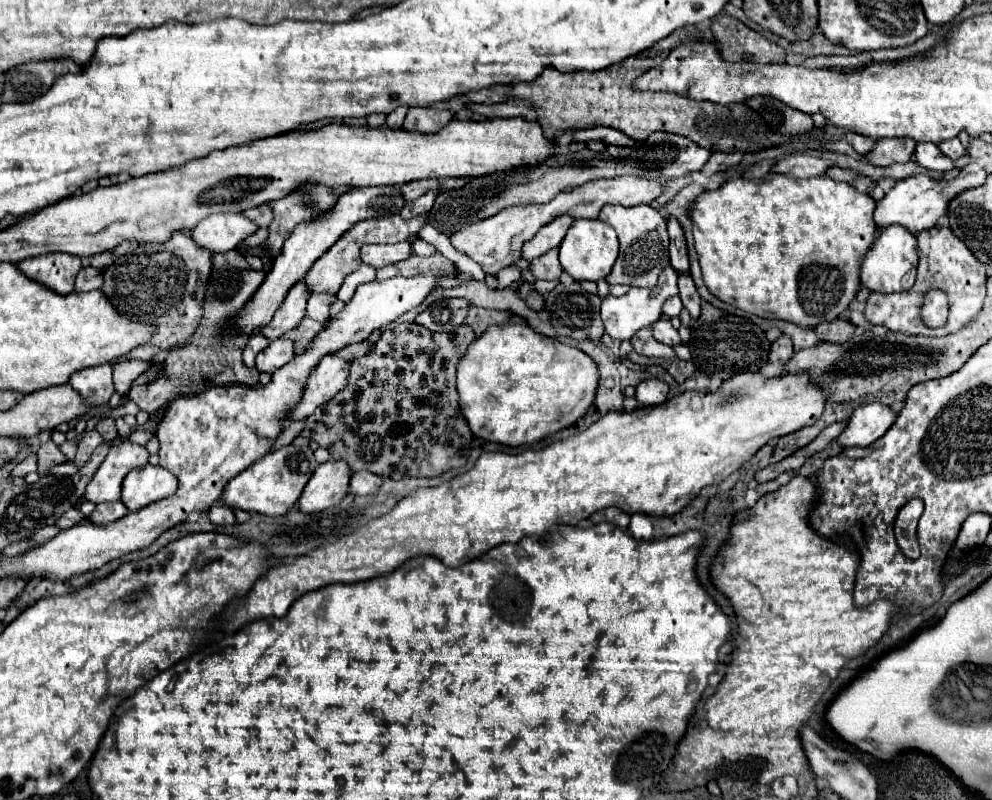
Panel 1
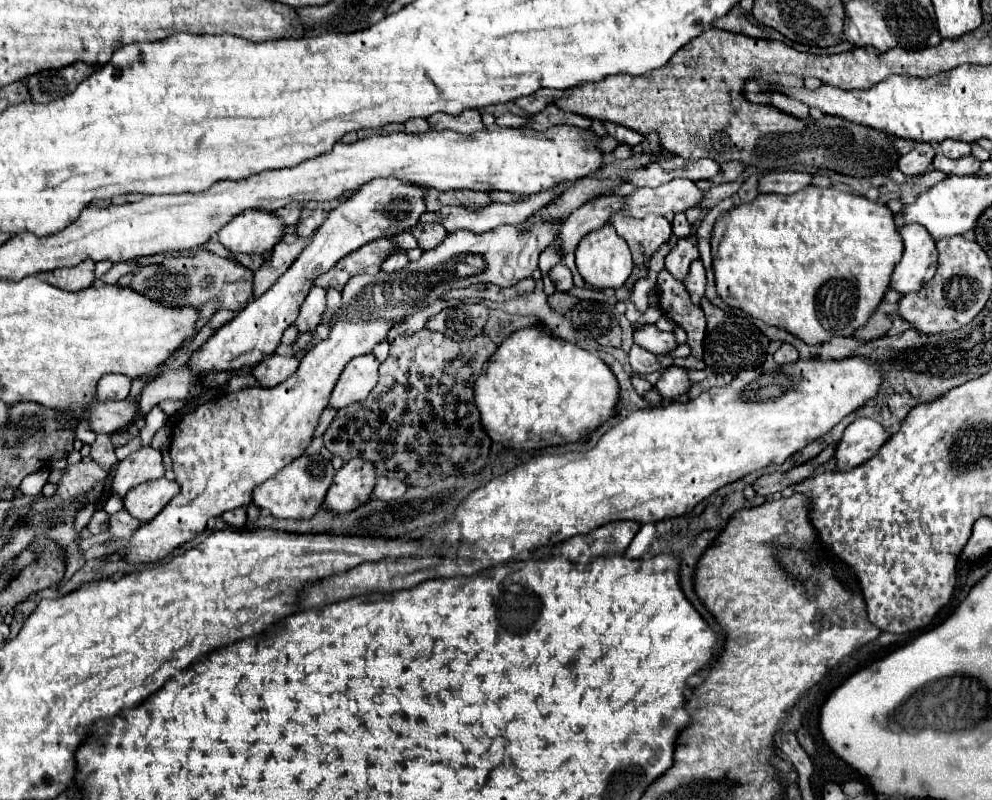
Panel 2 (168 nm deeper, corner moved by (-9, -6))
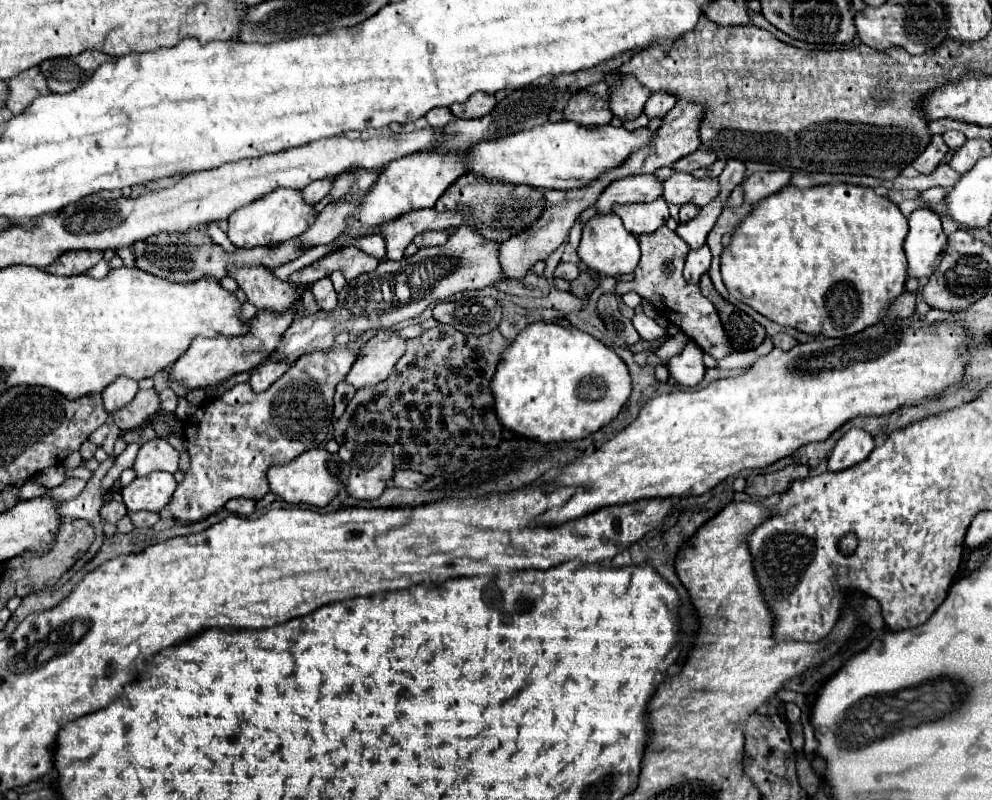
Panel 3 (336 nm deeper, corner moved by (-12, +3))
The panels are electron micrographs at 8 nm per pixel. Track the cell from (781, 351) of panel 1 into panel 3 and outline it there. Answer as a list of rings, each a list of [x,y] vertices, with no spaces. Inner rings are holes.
[[[778,333],[778,335],[774,335],[772,339],[774,339],[774,345],[780,347],[780,349],[784,349],[784,351],[790,351],[790,349],[798,343],[798,341],[796,341],[792,335],[788,335],[788,333]]]

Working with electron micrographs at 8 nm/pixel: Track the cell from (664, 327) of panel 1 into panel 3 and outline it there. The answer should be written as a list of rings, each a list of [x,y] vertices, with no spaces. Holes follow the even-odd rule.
[[[636,313],[634,319],[632,319],[632,325],[636,327],[640,339],[652,341],[652,339],[658,339],[658,337],[666,337],[666,329],[660,327],[654,319],[646,317],[644,313]]]

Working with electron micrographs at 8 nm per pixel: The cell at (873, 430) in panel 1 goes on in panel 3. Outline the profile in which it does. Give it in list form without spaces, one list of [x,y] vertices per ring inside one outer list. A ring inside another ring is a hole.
[[[852,427],[838,439],[828,459],[828,471],[842,471],[856,463],[862,463],[874,449],[874,437],[860,427]]]

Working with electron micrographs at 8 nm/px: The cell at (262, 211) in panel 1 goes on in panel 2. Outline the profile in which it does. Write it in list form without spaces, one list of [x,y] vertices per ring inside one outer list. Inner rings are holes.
[[[291,202],[289,206],[285,206],[285,208],[277,210],[275,214],[277,214],[279,218],[283,218],[283,220],[285,220],[285,224],[289,226],[289,224],[297,224],[297,220],[299,220],[299,216],[301,216],[301,210],[303,210],[303,208],[305,208],[305,204]]]

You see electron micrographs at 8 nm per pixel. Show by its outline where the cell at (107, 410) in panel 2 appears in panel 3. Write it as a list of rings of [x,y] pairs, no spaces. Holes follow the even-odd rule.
[[[140,389],[136,397],[128,405],[124,405],[124,409],[118,409],[110,417],[122,431],[128,431],[150,423],[156,413],[160,413],[160,399],[156,399],[156,391]]]

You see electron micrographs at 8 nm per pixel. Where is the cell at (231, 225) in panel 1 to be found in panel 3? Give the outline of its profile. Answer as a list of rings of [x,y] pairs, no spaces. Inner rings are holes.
[[[276,189],[256,201],[252,201],[246,207],[236,209],[230,217],[228,217],[228,239],[236,245],[236,247],[244,247],[244,249],[252,249],[258,245],[278,245],[284,243],[288,239],[298,237],[300,233],[304,233],[304,229],[316,219],[316,211],[312,205],[304,205],[302,193],[294,191],[294,189]]]

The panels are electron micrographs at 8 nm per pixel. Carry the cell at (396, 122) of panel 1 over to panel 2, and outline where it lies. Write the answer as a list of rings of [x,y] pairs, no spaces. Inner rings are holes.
[[[413,118],[413,120],[405,122],[405,130],[407,132],[427,132],[427,130],[431,130],[431,126],[425,118]]]

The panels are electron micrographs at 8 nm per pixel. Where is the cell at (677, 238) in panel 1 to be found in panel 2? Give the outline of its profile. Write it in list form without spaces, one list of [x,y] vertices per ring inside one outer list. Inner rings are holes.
[[[677,214],[677,216],[673,218],[673,234],[675,234],[677,238],[685,238],[685,236],[689,236],[689,232],[691,232],[691,224],[687,222],[685,214]]]

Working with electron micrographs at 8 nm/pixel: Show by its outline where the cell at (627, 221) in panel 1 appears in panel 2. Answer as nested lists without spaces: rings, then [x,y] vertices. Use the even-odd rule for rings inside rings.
[[[613,212],[609,222],[615,226],[617,234],[629,244],[633,264],[637,266],[647,264],[649,256],[653,256],[653,252],[671,236],[671,224],[657,214],[649,214],[637,220],[625,212]]]

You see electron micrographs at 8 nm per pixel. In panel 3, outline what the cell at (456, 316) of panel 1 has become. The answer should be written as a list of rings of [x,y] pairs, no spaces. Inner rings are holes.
[[[464,297],[438,303],[432,309],[432,317],[466,335],[484,335],[498,327],[502,307],[492,297]]]

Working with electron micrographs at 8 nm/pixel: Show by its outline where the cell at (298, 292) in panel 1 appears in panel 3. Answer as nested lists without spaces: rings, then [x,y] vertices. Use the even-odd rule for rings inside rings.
[[[328,277],[312,283],[310,291],[314,293],[314,299],[320,305],[320,311],[334,311],[336,309],[336,297],[338,295],[336,295],[336,291],[332,287],[332,281]]]

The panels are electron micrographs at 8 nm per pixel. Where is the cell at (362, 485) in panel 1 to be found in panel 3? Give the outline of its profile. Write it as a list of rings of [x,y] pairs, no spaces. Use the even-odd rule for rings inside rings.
[[[396,471],[392,477],[392,483],[402,489],[414,489],[424,481],[426,481],[426,475],[416,473],[416,471]]]

